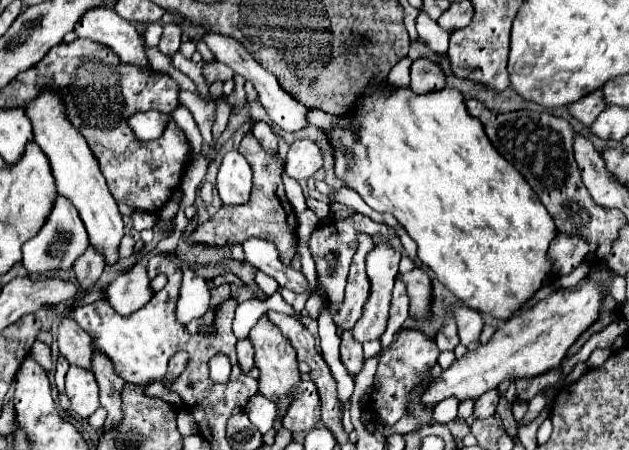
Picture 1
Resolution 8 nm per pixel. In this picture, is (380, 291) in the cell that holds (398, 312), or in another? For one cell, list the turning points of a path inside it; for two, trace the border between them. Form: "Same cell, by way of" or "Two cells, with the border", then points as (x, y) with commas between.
Two cells, with the border (379, 340), (380, 337), (384, 334), (385, 328), (388, 324), (389, 310), (392, 300), (392, 291), (394, 289), (396, 280)

